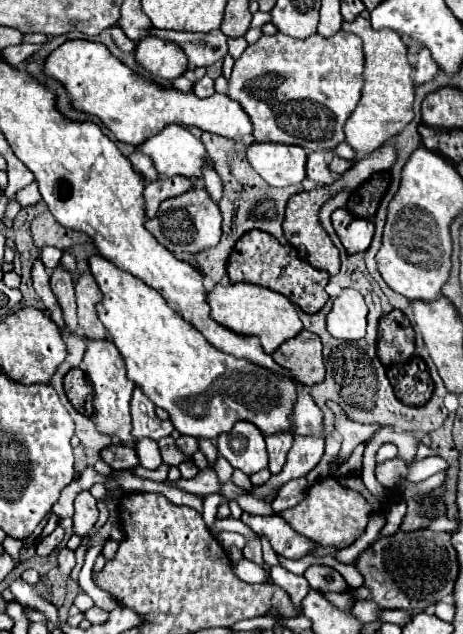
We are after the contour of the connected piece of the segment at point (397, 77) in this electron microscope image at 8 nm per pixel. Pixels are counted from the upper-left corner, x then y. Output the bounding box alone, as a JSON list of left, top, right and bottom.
[344,17,414,153]

